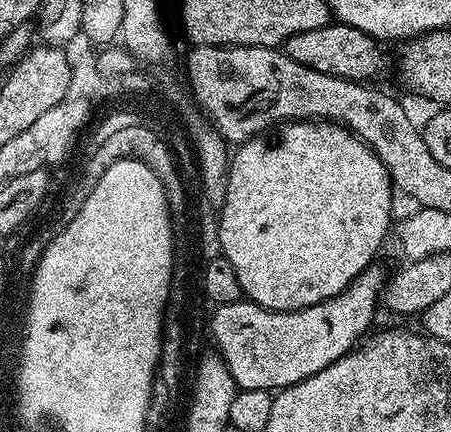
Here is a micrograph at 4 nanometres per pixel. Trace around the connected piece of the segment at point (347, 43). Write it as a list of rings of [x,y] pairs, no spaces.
[[[333,21],[327,27],[299,31],[289,37],[285,54],[309,69],[317,69],[317,73],[329,73],[333,77],[356,81],[375,81],[383,71],[383,51],[379,47],[382,47],[380,40],[366,35],[361,29]]]

